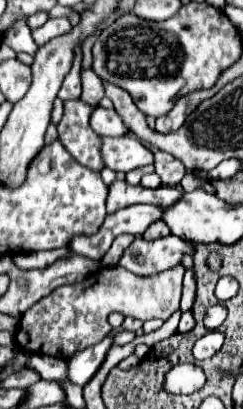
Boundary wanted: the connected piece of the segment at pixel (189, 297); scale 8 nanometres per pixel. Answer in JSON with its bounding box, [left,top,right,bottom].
[181,269,195,311]

